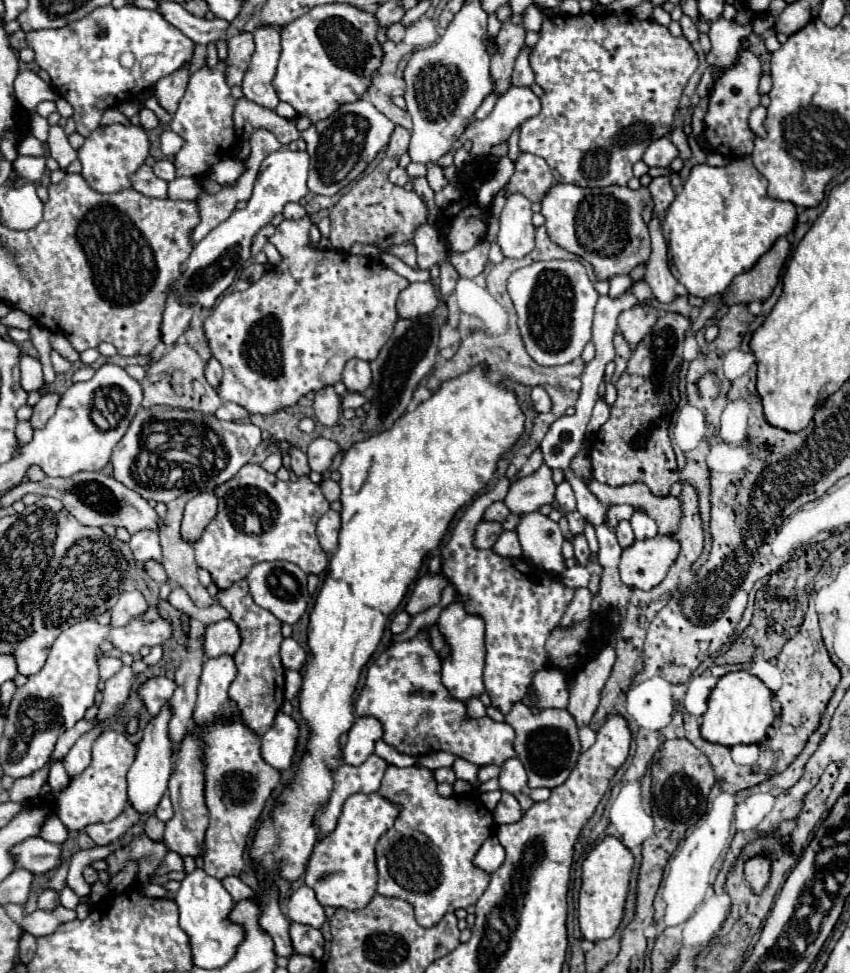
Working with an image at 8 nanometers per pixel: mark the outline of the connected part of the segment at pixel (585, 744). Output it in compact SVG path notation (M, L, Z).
M586 724L580 728L580 742L582 742L582 750L588 750L596 740L596 732Z

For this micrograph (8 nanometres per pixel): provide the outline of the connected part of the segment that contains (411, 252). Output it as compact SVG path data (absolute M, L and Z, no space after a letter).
M408 242L408 244L400 244L400 246L392 246L392 248L386 250L386 252L398 256L398 258L400 258L402 262L406 262L408 266L418 268L418 266L416 266L416 248L412 246L412 242Z

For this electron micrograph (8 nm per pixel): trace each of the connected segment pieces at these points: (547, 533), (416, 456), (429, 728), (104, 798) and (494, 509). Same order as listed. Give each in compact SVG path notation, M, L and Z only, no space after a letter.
M530 512L522 516L516 532L524 550L524 558L554 576L566 570L566 560L562 556L564 536L556 522L540 512Z
M478 364L458 378L442 382L428 400L420 402L416 410L406 412L388 432L366 438L344 454L338 468L342 476L342 530L338 536L338 548L328 564L330 570L326 572L310 614L308 646L312 650L312 660L300 670L300 712L310 724L312 734L308 740L308 752L298 764L296 778L280 796L282 804L272 812L272 818L262 824L254 838L250 856L258 862L262 872L270 872L272 876L278 874L292 882L304 874L318 840L318 830L312 822L314 810L316 806L328 802L332 792L332 770L342 764L338 738L348 732L354 722L352 694L362 666L380 644L388 616L398 608L408 592L408 586L416 580L426 554L442 542L454 514L466 504L466 500L472 500L490 482L498 460L524 434L524 420L526 418L514 390L492 382L488 378L486 364Z
M420 630L418 636L408 642L394 642L388 650L384 650L374 660L374 664L366 672L366 682L356 698L354 712L358 716L376 716L384 724L384 742L394 746L398 752L414 756L414 758L442 750L442 752L450 752L454 756L462 756L476 766L486 766L486 764L502 766L506 760L516 756L514 730L510 724L494 722L488 716L478 718L478 720L468 720L464 702L454 700L450 696L450 692L446 690L446 686L442 686L440 658L432 650L424 630Z
M108 730L104 732L104 740L96 738L92 746L92 762L90 766L76 776L66 790L62 790L56 798L56 814L62 824L74 832L84 830L88 824L96 822L110 822L114 820L126 806L126 774L134 762L136 748L128 742L126 734Z
M494 502L488 510L486 510L486 514L484 514L484 520L496 520L496 522L504 522L506 518L508 518L508 514L510 514L510 510L508 510L508 506L504 504L504 502Z

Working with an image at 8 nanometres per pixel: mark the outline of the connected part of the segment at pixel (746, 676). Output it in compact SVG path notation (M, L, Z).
M738 670L722 676L708 698L708 710L702 716L702 736L708 742L736 746L736 744L760 744L766 738L768 726L778 716L778 704L770 688L750 672Z

